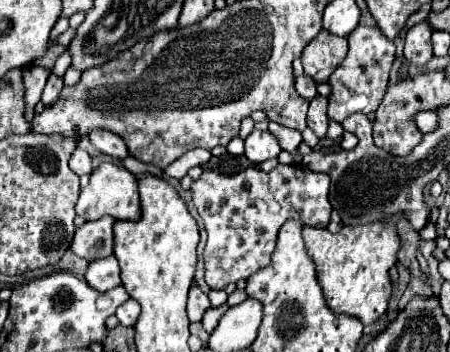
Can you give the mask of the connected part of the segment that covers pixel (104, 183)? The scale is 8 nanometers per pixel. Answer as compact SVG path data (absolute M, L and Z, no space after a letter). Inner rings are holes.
M105 162L97 166L91 172L91 180L85 188L81 188L79 200L77 200L77 216L85 220L99 220L101 216L113 216L115 220L139 220L141 218L141 200L139 200L139 186L137 178L125 170L119 168L111 162Z

